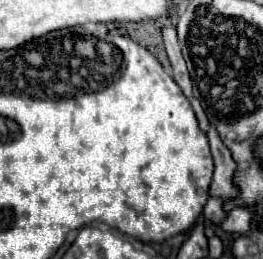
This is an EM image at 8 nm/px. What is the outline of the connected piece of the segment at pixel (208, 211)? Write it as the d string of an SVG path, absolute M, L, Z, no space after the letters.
M210 197L202 215L206 219L210 219L214 225L222 225L222 221L228 217L228 213L222 209L222 205L226 205L226 201L222 201L220 197Z

